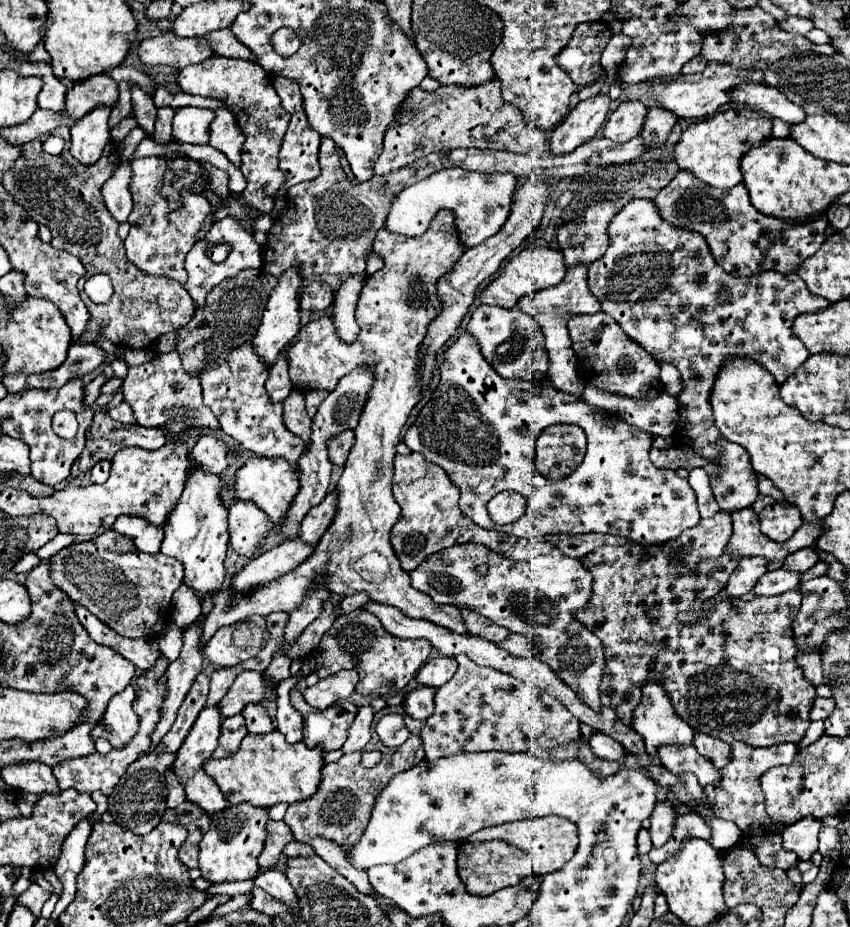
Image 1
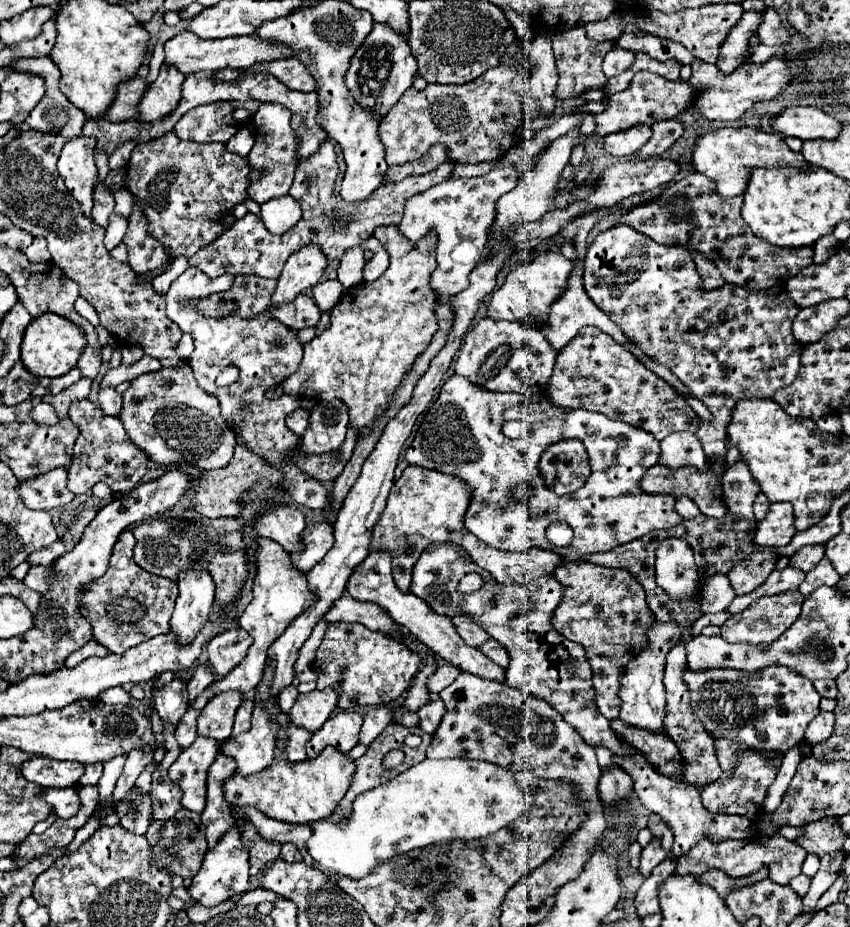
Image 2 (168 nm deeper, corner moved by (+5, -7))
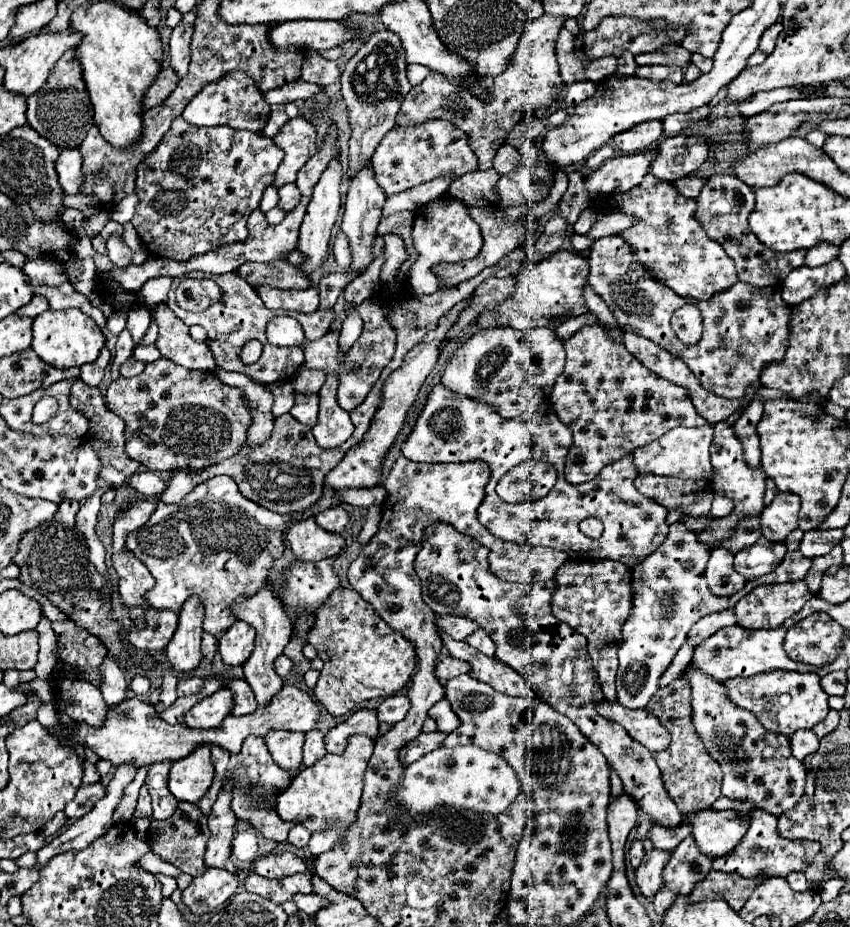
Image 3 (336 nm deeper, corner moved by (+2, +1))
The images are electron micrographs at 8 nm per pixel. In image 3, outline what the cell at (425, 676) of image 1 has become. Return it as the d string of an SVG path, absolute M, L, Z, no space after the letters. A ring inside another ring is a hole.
M444 656L444 658L440 658L440 662L436 664L436 670L434 670L434 672L436 672L436 678L438 678L438 680L450 680L450 678L454 678L454 676L458 676L458 674L470 672L470 664L458 660L458 658L454 658L454 656Z

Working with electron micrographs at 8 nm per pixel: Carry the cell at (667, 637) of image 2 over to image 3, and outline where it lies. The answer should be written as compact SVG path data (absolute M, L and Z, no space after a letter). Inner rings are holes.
M682 522L670 526L670 532L652 556L642 560L636 568L632 568L632 608L628 620L622 628L622 646L618 650L618 672L616 672L616 692L618 702L626 708L646 708L648 700L658 690L658 680L662 672L670 666L678 648L684 644L688 630L706 614L720 612L732 608L740 598L752 592L760 584L780 584L780 582L796 582L804 580L810 570L812 560L796 552L786 552L784 560L778 568L758 580L748 580L746 586L734 596L720 598L712 594L708 582L704 578L704 570L710 558L710 548L698 542L696 534L690 532Z

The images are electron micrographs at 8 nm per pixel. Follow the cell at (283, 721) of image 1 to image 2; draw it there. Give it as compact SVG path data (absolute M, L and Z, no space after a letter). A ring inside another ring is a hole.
M287 724L287 744L285 744L285 754L293 762L301 762L307 758L305 754L305 742L311 738L311 732L305 728L295 728L295 724Z

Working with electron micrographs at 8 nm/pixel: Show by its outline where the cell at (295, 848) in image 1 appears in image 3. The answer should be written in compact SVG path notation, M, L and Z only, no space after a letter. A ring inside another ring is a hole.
M296 824L296 826L290 830L290 834L288 834L288 842L294 844L294 846L298 846L298 848L306 848L310 836L312 836L312 834L310 834L306 828L302 828L300 824Z

